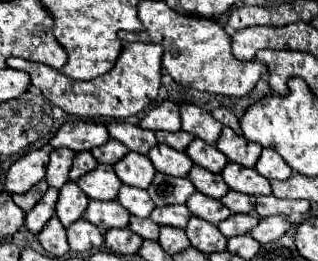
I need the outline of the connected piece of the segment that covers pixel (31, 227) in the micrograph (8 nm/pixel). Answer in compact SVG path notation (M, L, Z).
M49 188L43 198L35 204L33 210L27 212L25 216L25 226L31 234L39 234L43 230L43 226L49 222L49 218L55 214L55 204L57 204L57 196L59 190L57 188Z

